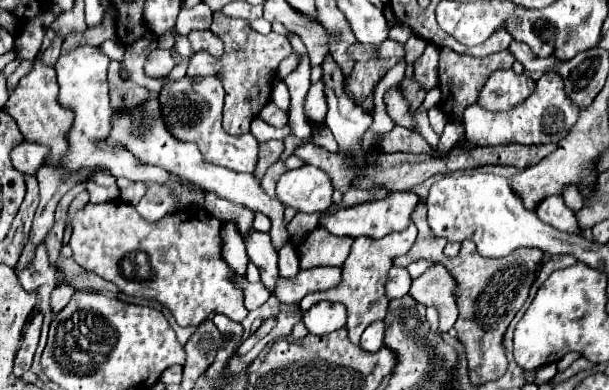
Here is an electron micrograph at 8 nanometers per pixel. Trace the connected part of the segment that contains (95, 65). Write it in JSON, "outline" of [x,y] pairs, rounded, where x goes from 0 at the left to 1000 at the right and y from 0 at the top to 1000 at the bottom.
{"outline":[[[130,115],[120,131],[100,141],[90,162],[94,203],[97,203],[97,244],[94,259],[103,264],[103,274],[117,279],[123,290],[120,331],[110,341],[113,382],[103,397],[103,408],[94,418],[97,433],[107,433],[107,444],[130,444],[136,433],[176,433],[186,454],[205,454],[212,464],[251,464],[251,469],[274,469],[278,444],[264,428],[232,423],[212,387],[169,387],[159,377],[159,367],[179,346],[182,331],[182,269],[179,269],[179,228],[176,228],[176,167],[179,146],[163,126],[149,115]]]}

